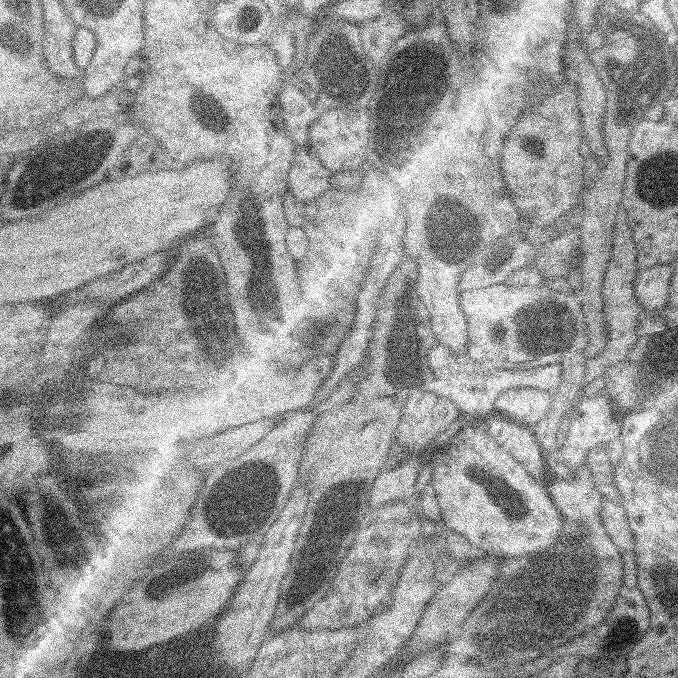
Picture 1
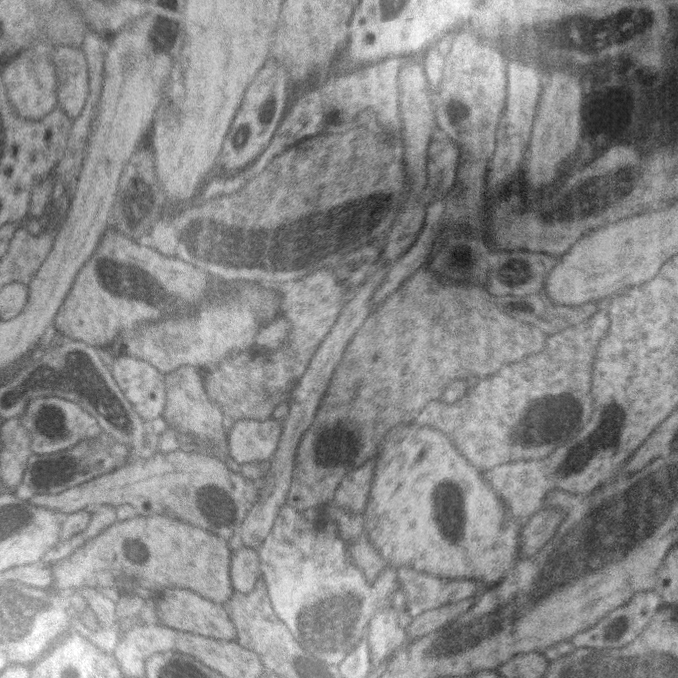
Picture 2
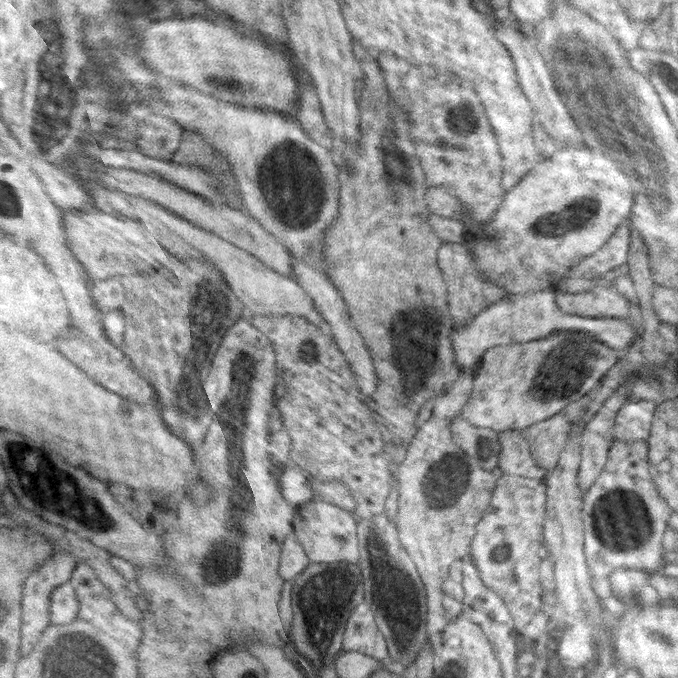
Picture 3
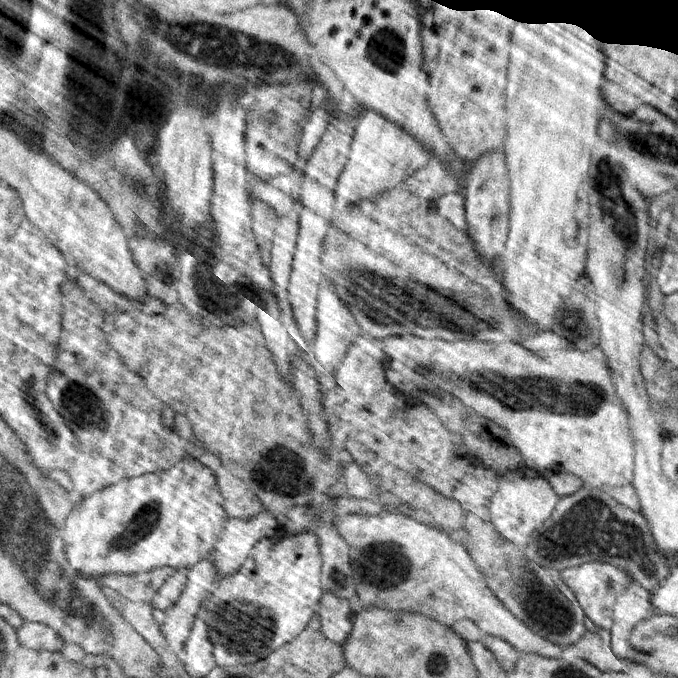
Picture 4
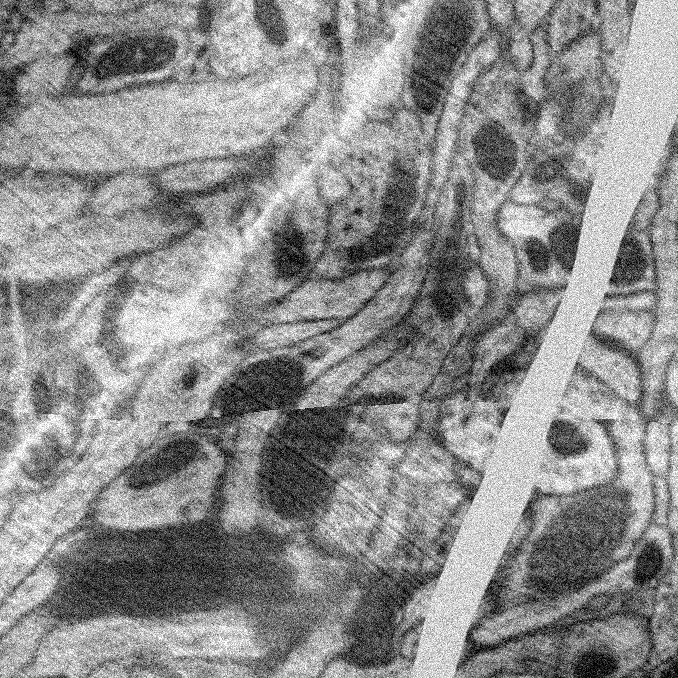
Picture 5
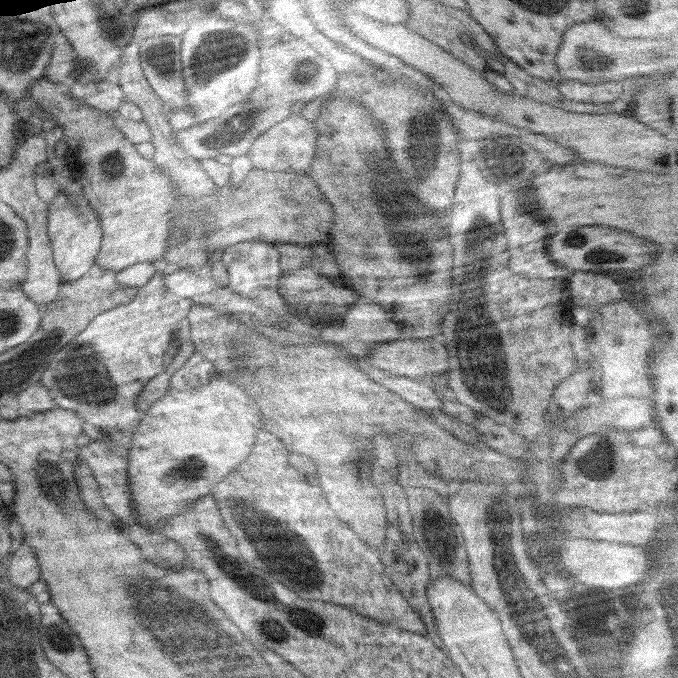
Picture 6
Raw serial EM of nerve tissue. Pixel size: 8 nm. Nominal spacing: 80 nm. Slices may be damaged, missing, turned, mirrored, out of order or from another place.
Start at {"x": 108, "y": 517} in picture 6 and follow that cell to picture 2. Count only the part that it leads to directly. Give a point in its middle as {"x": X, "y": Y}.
{"x": 431, "y": 620}

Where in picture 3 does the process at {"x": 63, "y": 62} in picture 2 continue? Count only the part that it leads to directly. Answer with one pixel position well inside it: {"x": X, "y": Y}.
{"x": 34, "y": 598}

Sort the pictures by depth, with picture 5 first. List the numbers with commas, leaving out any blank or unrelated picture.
5, 1, 3, 4, 2, 6

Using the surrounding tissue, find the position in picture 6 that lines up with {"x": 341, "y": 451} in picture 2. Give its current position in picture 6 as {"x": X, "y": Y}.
{"x": 235, "y": 360}

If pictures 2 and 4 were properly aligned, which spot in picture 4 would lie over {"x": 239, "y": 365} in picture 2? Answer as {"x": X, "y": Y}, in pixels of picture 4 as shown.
{"x": 418, "y": 431}

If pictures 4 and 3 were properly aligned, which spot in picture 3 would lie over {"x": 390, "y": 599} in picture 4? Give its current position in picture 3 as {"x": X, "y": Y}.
{"x": 470, "y": 498}

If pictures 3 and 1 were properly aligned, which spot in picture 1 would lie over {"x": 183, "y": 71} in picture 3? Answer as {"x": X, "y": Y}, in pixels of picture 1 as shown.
{"x": 130, "y": 598}

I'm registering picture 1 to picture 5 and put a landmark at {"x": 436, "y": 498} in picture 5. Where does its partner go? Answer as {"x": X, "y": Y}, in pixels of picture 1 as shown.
{"x": 440, "y": 569}

